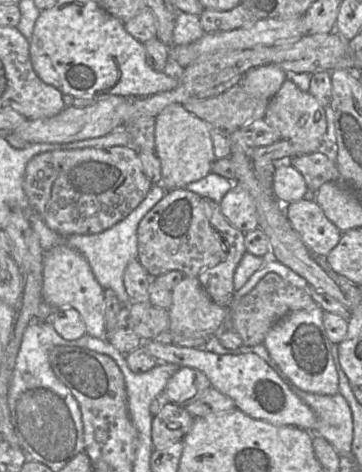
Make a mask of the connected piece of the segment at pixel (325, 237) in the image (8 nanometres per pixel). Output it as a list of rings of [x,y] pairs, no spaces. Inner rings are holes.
[[[301,199],[281,204],[285,204],[288,221],[311,251],[327,256],[339,243],[342,232],[315,201]]]

